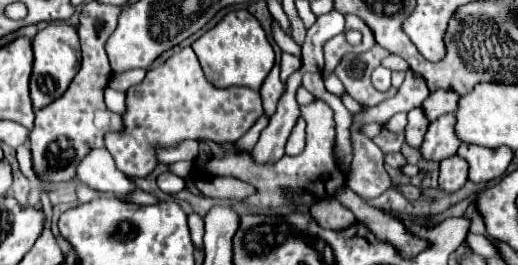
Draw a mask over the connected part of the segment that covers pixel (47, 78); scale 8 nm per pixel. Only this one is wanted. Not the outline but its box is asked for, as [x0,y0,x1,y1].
[30,24,80,108]

